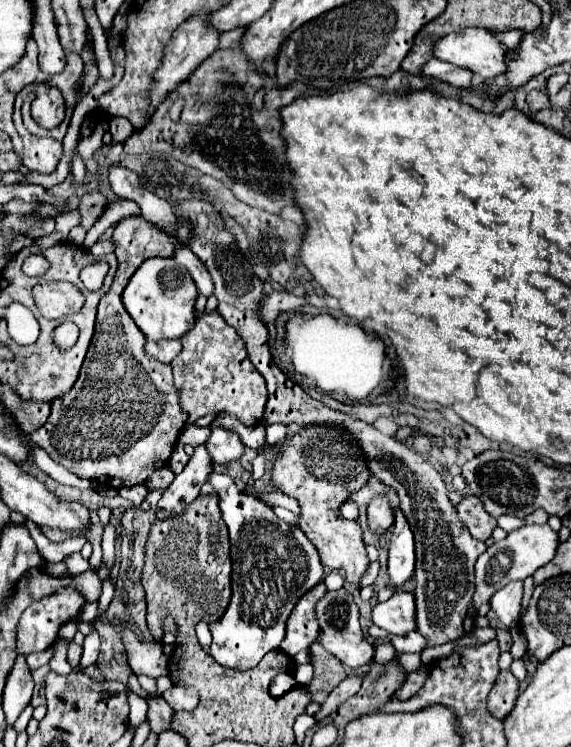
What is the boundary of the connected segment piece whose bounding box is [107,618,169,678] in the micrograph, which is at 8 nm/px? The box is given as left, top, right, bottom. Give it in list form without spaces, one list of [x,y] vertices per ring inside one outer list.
[[[107,618],[107,622],[113,622],[121,634],[121,640],[125,644],[125,652],[127,652],[127,662],[131,666],[131,670],[139,676],[151,676],[151,678],[159,678],[169,674],[167,670],[167,654],[163,652],[161,642],[153,640],[153,642],[145,642],[141,640],[131,626],[125,620],[119,618]]]

